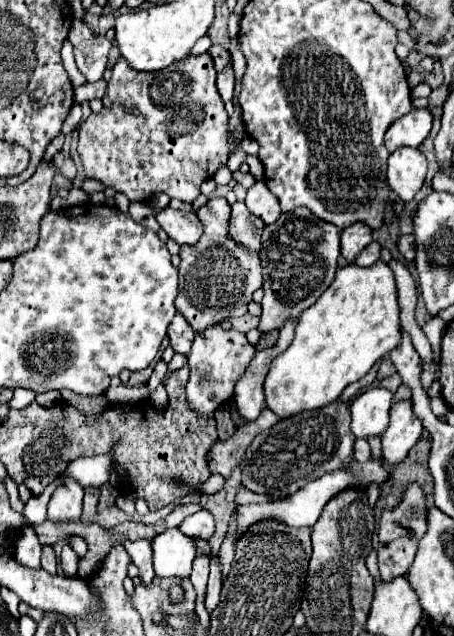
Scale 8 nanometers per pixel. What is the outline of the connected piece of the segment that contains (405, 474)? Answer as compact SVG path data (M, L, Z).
M422 438L416 446L408 452L406 460L400 462L396 468L390 470L390 478L380 486L382 496L400 496L408 482L418 482L428 496L432 496L434 482L428 470L428 454L430 454L430 440Z

